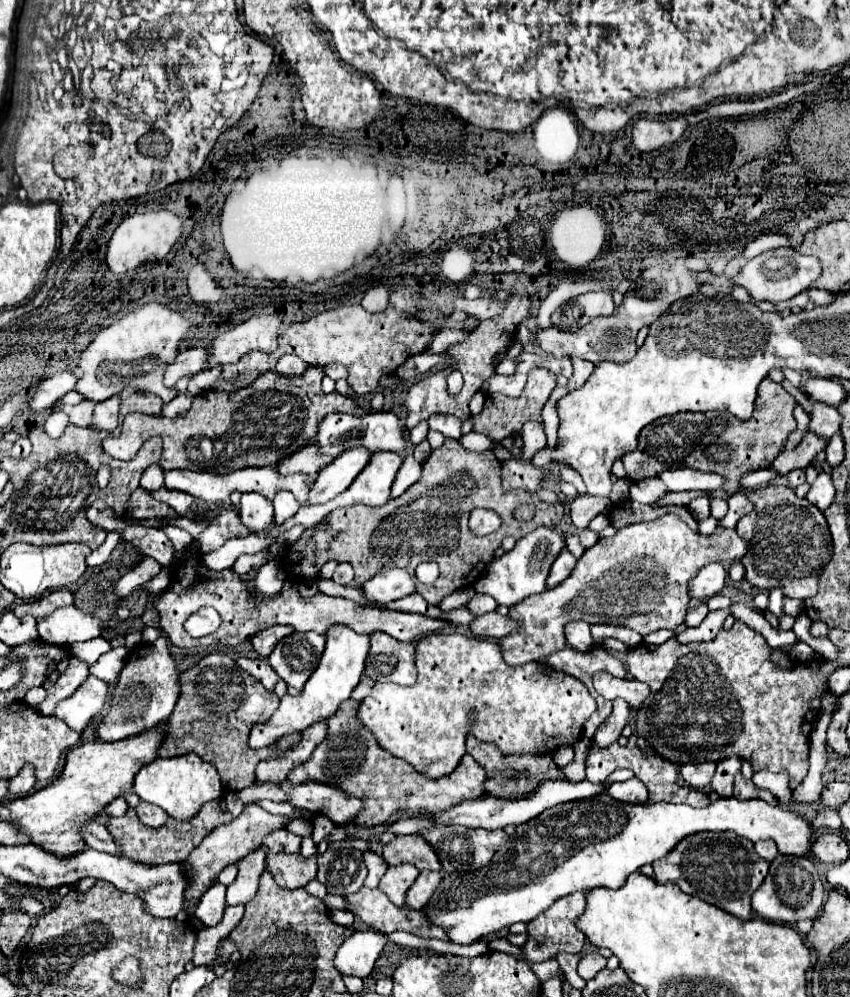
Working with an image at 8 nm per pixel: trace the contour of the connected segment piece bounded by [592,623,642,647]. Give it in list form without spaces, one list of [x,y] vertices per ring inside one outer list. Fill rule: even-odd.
[[[592,625],[592,635],[594,637],[616,637],[622,639],[624,643],[628,643],[630,647],[636,647],[642,641],[642,635],[632,631],[630,627],[622,627],[622,625]]]

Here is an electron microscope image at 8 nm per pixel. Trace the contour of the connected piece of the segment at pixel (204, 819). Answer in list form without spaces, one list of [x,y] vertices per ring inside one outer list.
[[[218,799],[218,801],[204,803],[190,821],[168,819],[168,823],[162,825],[160,829],[150,829],[138,821],[138,815],[134,809],[128,809],[126,815],[122,817],[108,817],[106,829],[110,831],[118,849],[122,851],[122,857],[136,861],[136,863],[144,863],[144,865],[162,865],[162,863],[184,863],[188,855],[192,853],[192,849],[196,849],[214,827],[222,823],[230,823],[232,819],[234,817],[226,811],[224,801]]]

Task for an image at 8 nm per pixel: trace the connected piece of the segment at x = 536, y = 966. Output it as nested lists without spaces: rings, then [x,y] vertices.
[[[548,959],[548,961],[542,961],[542,963],[532,963],[530,967],[536,971],[540,981],[544,981],[546,977],[552,977],[552,975],[556,975],[560,971],[556,959]]]

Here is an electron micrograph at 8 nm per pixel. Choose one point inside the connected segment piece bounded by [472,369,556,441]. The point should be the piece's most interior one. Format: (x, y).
(502, 415)

